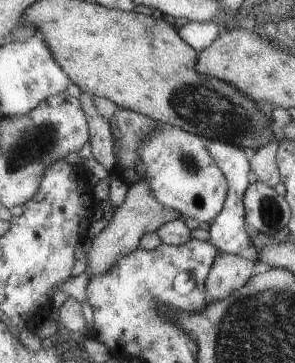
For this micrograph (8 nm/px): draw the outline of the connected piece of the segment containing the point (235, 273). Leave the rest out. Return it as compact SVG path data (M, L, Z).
M219 251L205 281L207 303L224 299L242 287L253 276L254 264L240 254Z

